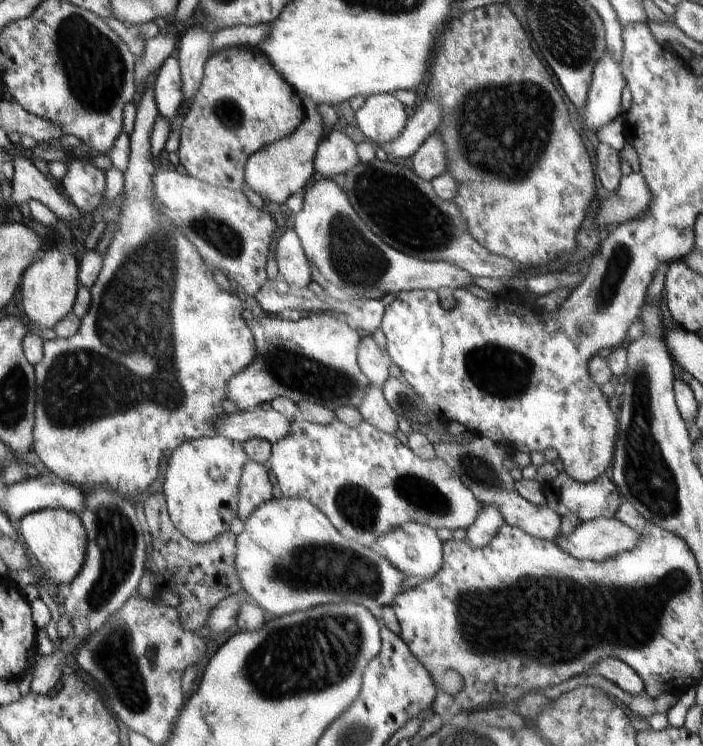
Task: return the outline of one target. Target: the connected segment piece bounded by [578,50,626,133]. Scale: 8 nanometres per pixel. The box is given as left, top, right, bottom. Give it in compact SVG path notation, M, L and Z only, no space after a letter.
M604 50L604 56L593 69L593 80L584 108L578 110L584 120L586 130L596 133L621 115L621 94L626 86L621 64L618 64L610 50Z

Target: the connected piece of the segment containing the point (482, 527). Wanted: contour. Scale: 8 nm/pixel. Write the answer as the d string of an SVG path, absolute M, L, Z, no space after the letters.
M480 506L480 514L476 518L476 522L467 529L466 542L472 546L472 548L484 548L487 546L502 526L506 525L500 510L496 506Z

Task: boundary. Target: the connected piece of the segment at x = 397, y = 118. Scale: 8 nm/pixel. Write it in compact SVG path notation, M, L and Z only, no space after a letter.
M376 94L366 97L366 101L355 110L358 128L367 142L392 142L400 136L406 126L409 110L394 95Z

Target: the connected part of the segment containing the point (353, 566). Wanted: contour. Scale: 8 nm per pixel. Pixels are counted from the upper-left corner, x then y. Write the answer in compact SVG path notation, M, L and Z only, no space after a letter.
M296 496L296 498L283 497L281 499L272 498L264 504L260 504L258 508L252 510L252 514L248 516L248 520L244 522L244 530L241 534L236 536L236 557L234 560L234 566L236 568L236 576L242 584L243 591L254 600L254 603L262 608L266 612L267 616L283 616L297 611L304 611L316 606L326 604L340 604L340 602L352 602L364 606L368 611L373 608L391 607L392 600L402 593L402 582L405 580L404 574L400 574L398 568L394 568L386 558L382 558L376 550L370 550L364 546L361 546L358 542L347 540L336 531L336 528L332 526L332 522L316 508L310 504L308 498L302 498L302 496Z

